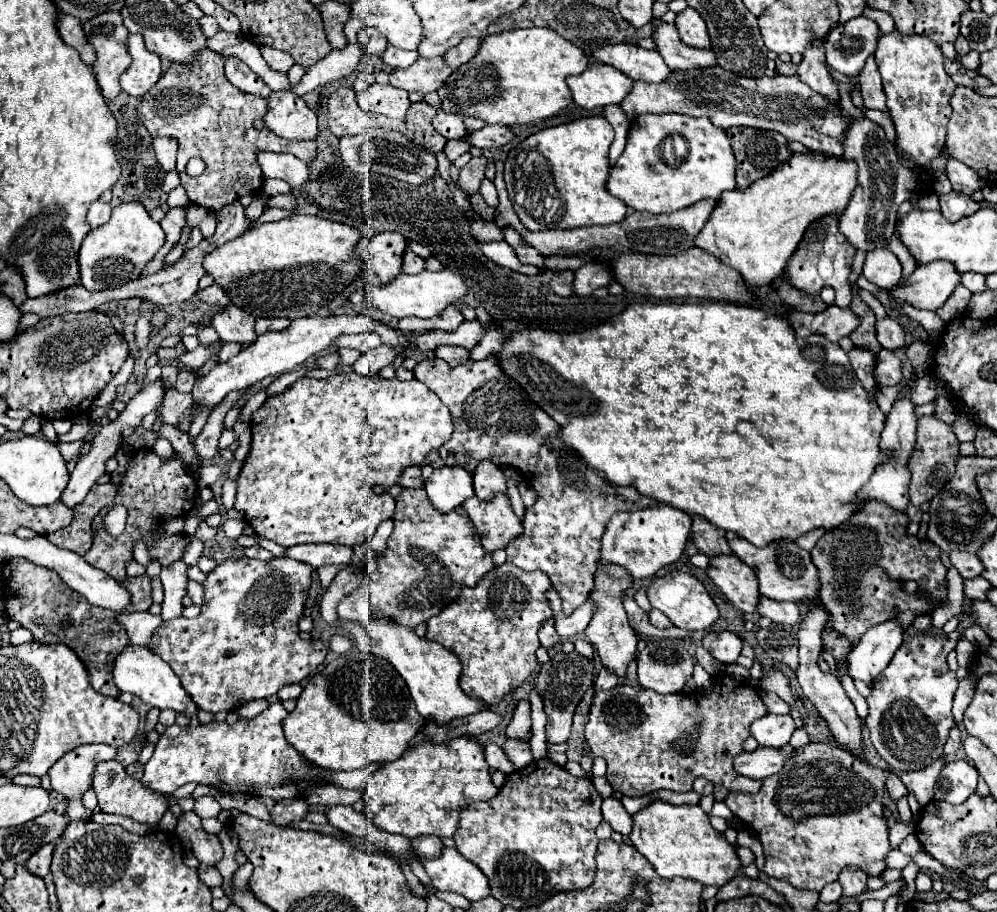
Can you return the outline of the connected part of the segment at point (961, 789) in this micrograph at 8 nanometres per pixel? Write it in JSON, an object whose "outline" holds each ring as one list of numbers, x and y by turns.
{"outline":[[965,760,949,762,937,778,935,800,961,804,977,788,977,770]]}

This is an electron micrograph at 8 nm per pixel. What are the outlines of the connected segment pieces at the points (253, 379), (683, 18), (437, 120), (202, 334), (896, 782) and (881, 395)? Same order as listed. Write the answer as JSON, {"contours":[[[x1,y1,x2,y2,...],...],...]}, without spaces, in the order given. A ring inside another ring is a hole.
{"contours":[[[357,314,357,316,329,316,329,318,319,318,319,316,309,316,309,318,299,318,293,320,289,324,289,328,285,328,283,332,269,332,263,334,255,340,255,344,249,344,247,348,243,348,235,358,231,358,225,364,217,364,207,376,197,378,195,386,193,386,193,408,189,410,189,414,177,424,177,430,181,432,189,432,189,424,193,420,193,414,197,412,197,408,209,408,213,410,229,392,233,390,241,390,241,388,249,388,269,376,281,376,289,370,293,370,295,366,303,364,307,358,321,354,325,350,331,348,331,344,335,342,337,336,341,334,363,334,363,332,375,332,377,336,381,336,381,340,389,346,393,346,397,352,403,352,401,344,399,344,399,330,391,328,389,324,369,318,367,314]],[[687,6,683,12,679,12,675,26,685,44,693,44,695,48,709,48,707,26,705,26,703,18,699,16,699,12,695,12,693,8]],[[439,112,435,118,433,118,433,128,445,136,447,140,453,140,453,138,463,138,467,132,465,132,465,126,463,126,463,116,455,116,455,114,443,114]],[[207,326,207,328,199,330,197,338,199,338,199,342,201,342,203,346,209,346,209,344,215,344,215,342,219,342,219,336,217,336,217,332,215,332,211,326]],[[889,772,889,778,887,778,887,792,889,792,889,796,891,796,891,800,901,800,903,796,907,796,907,788,903,786,903,782,897,778,897,774,893,774,893,772]],[[897,386,879,388,879,392,877,392,877,404,879,404,879,408,881,408,881,412,883,412,885,416,891,412,893,402,899,398,899,394,901,394,901,388,897,388]]]}

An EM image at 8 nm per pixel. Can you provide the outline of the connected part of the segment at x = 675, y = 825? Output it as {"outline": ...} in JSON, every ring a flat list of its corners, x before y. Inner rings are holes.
{"outline":[[653,800,649,806,633,814,633,830,629,838,635,850,653,864,653,870,661,878,681,876,697,880,705,886,723,886,735,876,739,868,735,848,725,840,723,834,715,832,701,806,673,806,663,800]]}

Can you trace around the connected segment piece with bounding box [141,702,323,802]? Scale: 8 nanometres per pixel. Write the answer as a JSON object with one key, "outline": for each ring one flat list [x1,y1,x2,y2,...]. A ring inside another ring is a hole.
{"outline":[[275,702,253,720,237,720,233,726,227,722,211,722,191,730,173,724,161,734,151,760,145,764,141,782,161,794,171,794,179,786,195,782,215,786,223,794,241,792,253,796,255,792,273,798,275,802,283,798,301,798,307,788,323,784,323,774,301,764,305,758,285,742,281,730,281,720,285,716,287,710,281,702]]}

